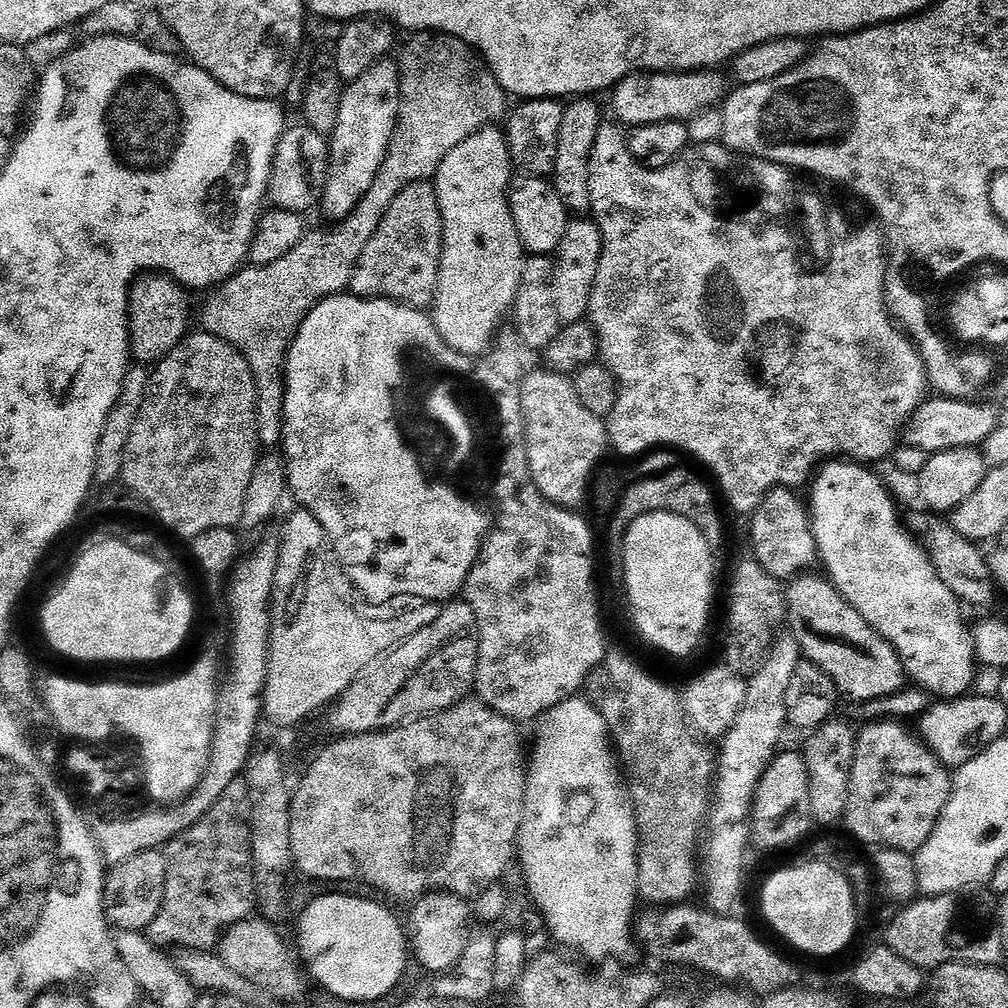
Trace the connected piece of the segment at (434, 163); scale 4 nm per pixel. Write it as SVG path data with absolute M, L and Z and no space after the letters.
M418 32L411 37L412 41L398 56L400 66L400 113L392 141L386 154L386 162L382 162L382 170L378 170L378 178L374 178L374 186L366 190L366 198L358 202L358 206L344 220L333 223L332 228L320 228L317 232L305 231L303 238L286 254L286 258L278 258L278 262L257 264L241 267L235 276L225 280L211 293L212 296L204 304L204 313L200 316L199 327L212 336L222 338L230 346L237 348L246 358L252 371L256 387L256 439L265 449L272 448L284 439L284 364L288 360L288 348L300 323L311 308L328 296L341 295L351 285L352 275L356 269L362 250L366 250L366 242L374 238L374 230L382 222L390 202L406 186L419 180L435 177L440 164L458 146L458 142L466 142L470 134L480 128L489 127L500 115L503 117L504 87L496 81L496 75L490 71L484 57L456 36L447 36L444 32Z

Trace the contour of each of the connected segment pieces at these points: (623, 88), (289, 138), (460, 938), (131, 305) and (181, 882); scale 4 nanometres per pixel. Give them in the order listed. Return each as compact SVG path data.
M641 70L632 72L626 78L622 78L615 88L611 89L612 108L616 111L615 119L621 125L629 129L638 126L646 126L654 122L666 122L667 120L683 120L685 122L697 116L699 112L719 105L725 99L724 80L716 70L693 70L690 72L653 72L651 70Z
M297 122L296 125L285 127L284 133L280 136L280 141L276 143L276 153L274 162L270 170L270 182L268 183L267 199L273 200L271 203L277 208L287 212L298 212L308 214L312 207L319 205L324 198L324 187L328 177L328 149L329 141L325 133L314 130L309 124Z
M429 892L427 896L419 897L411 908L411 955L426 971L432 972L431 974L449 972L458 962L458 958L462 958L462 950L466 950L468 934L474 927L474 912L469 901L452 892Z
M149 271L141 274L132 282L128 289L128 339L130 341L130 356L137 365L155 366L171 354L189 335L188 328L188 296L179 279L167 274Z
M241 778L230 782L222 798L218 798L218 802L214 802L214 806L210 806L210 810L206 810L198 822L194 822L194 826L175 836L163 849L163 854L166 862L166 894L162 898L162 910L158 910L158 918L154 918L146 929L147 935L151 936L153 944L168 950L193 948L207 952L215 949L220 937L229 928L249 919L257 911L251 854L250 790L247 789L246 780Z

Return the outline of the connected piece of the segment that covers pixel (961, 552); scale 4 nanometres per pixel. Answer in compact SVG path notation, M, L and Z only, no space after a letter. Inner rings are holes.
M919 511L910 518L907 517L906 522L915 535L923 536L922 534L926 533L922 543L928 551L932 564L938 569L942 582L946 582L946 586L961 603L970 602L974 606L990 605L996 598L998 585L989 570L987 557L982 552L980 554L977 549L979 547L973 541L958 534L949 521L942 522L940 520L943 519L937 515Z

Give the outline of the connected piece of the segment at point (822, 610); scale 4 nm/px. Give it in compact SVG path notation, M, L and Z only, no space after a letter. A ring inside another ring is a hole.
M800 574L789 579L786 584L786 624L792 627L791 639L800 644L803 659L817 664L822 671L836 683L837 693L841 697L849 696L849 701L873 700L899 692L906 684L906 673L896 651L844 600L844 595L832 585L831 580L820 576Z

